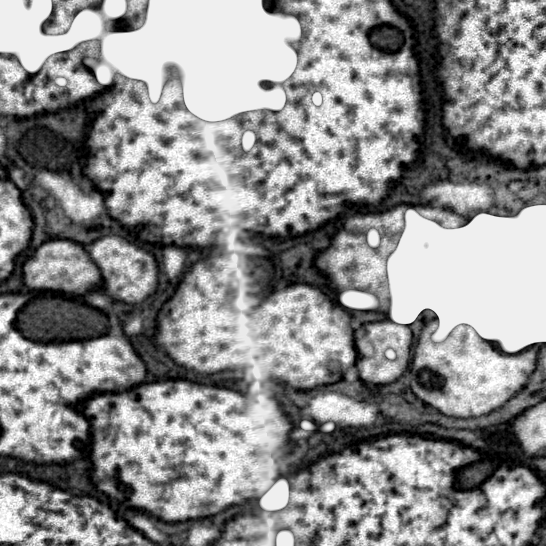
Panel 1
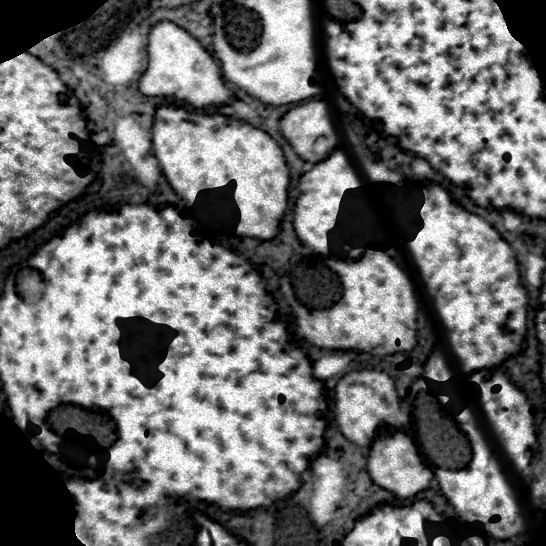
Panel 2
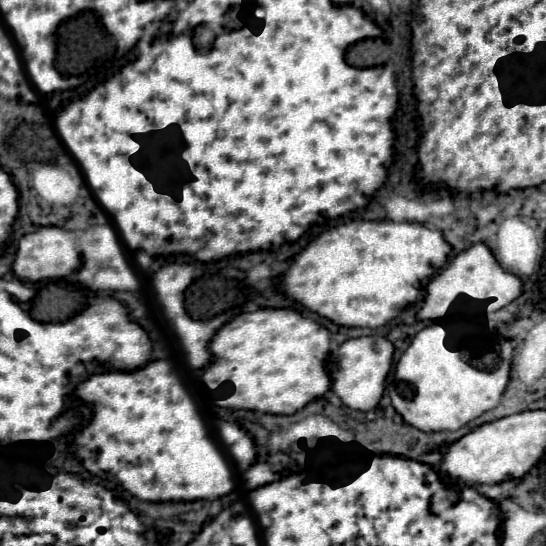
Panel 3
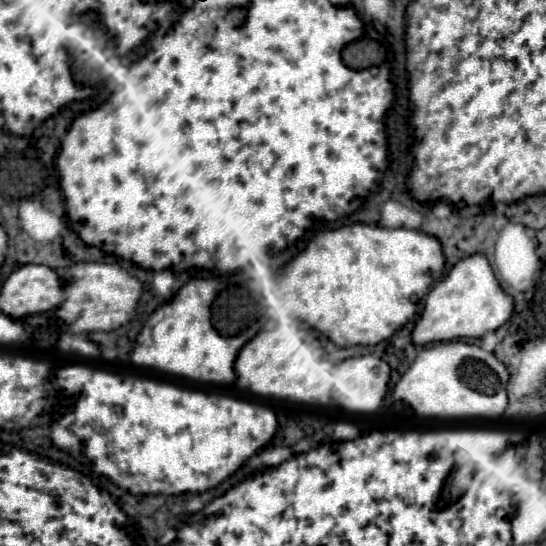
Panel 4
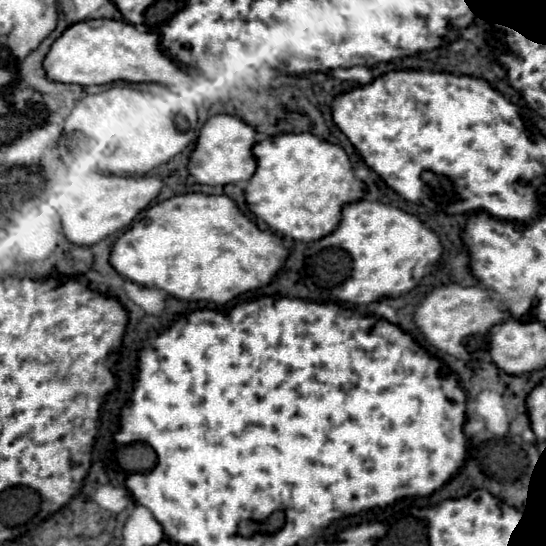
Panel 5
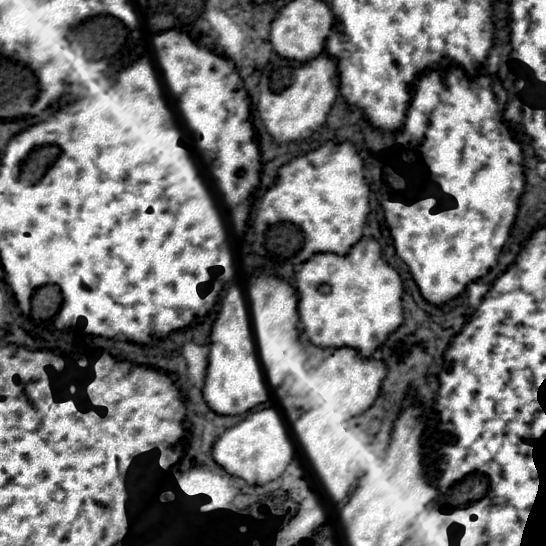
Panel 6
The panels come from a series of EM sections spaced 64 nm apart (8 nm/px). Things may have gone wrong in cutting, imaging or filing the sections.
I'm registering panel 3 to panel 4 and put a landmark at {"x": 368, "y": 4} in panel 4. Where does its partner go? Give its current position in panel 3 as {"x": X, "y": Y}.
{"x": 368, "y": 5}

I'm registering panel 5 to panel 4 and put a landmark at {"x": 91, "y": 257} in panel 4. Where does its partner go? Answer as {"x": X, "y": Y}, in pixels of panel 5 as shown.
{"x": 447, "y": 360}

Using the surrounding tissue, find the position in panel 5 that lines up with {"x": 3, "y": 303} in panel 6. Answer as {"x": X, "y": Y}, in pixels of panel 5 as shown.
{"x": 123, "y": 495}

